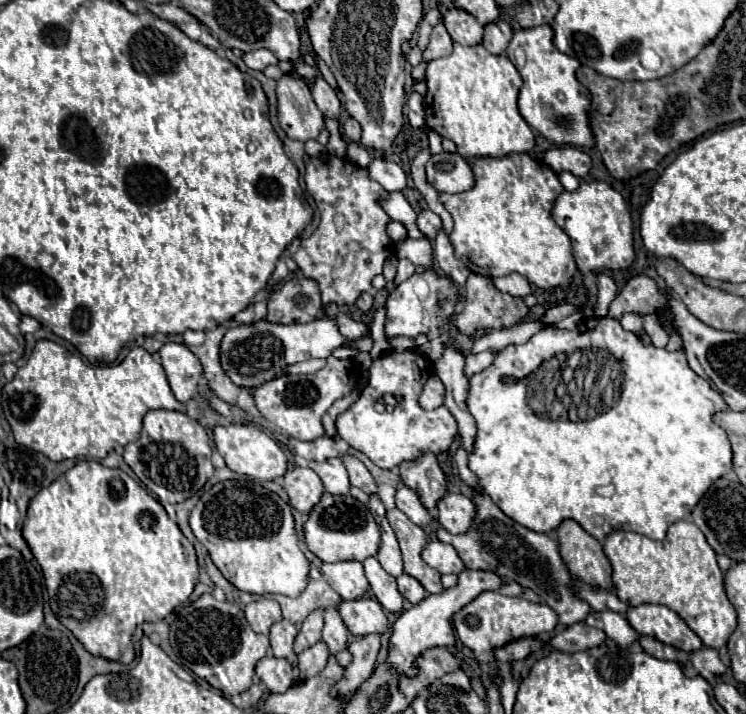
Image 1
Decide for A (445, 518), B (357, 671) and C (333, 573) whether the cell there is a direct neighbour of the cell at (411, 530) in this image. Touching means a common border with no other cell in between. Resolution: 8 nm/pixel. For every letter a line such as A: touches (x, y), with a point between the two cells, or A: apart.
A: apart
B: apart
C: apart

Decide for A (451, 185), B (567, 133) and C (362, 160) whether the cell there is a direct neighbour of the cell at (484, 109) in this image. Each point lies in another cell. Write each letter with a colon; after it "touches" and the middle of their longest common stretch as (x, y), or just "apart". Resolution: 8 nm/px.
A: touches (462, 156)
B: touches (517, 103)
C: apart

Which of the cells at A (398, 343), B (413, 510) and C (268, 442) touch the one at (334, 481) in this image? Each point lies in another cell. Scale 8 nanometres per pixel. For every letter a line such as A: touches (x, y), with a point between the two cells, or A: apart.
A: apart
B: apart
C: apart

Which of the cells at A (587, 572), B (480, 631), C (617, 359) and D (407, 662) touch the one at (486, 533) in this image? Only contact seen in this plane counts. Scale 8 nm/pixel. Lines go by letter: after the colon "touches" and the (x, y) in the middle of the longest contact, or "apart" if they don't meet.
A: touches (562, 557)
B: touches (553, 610)
C: touches (510, 516)
D: touches (490, 570)

